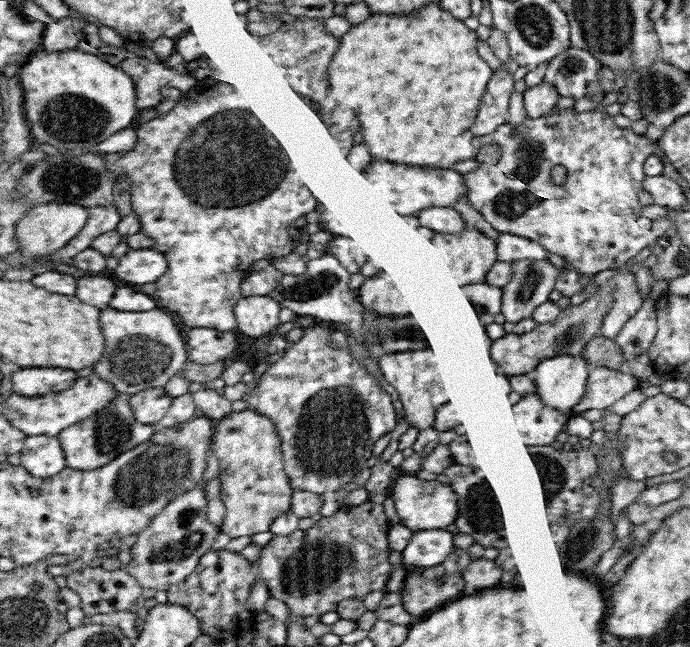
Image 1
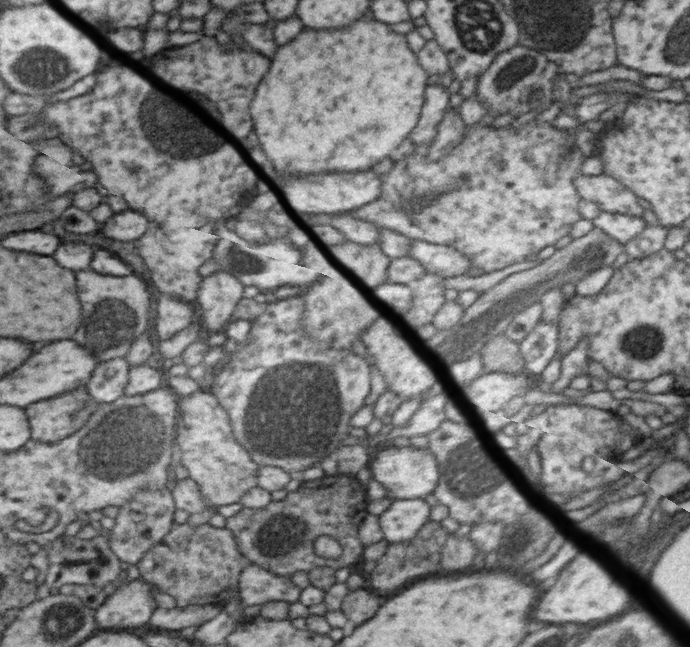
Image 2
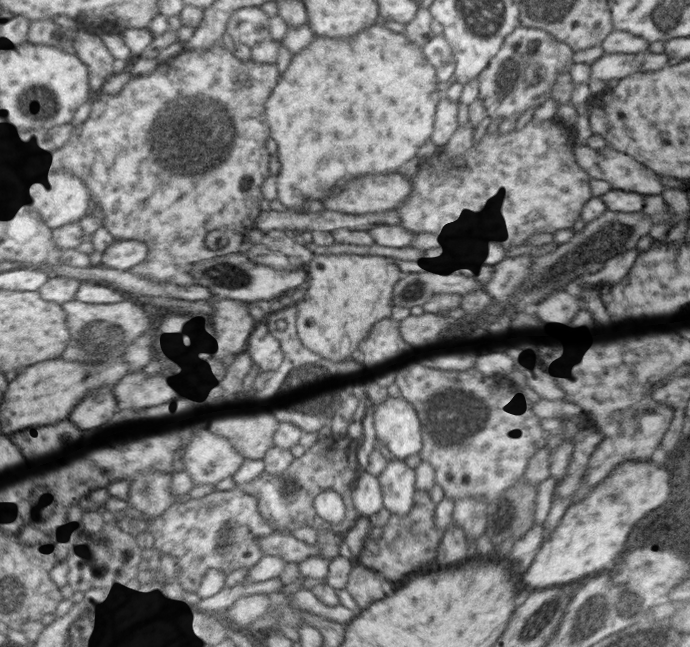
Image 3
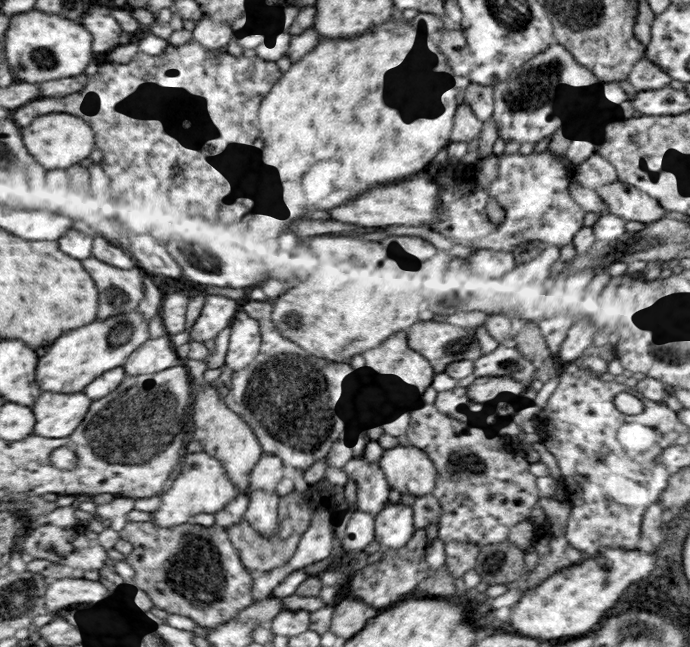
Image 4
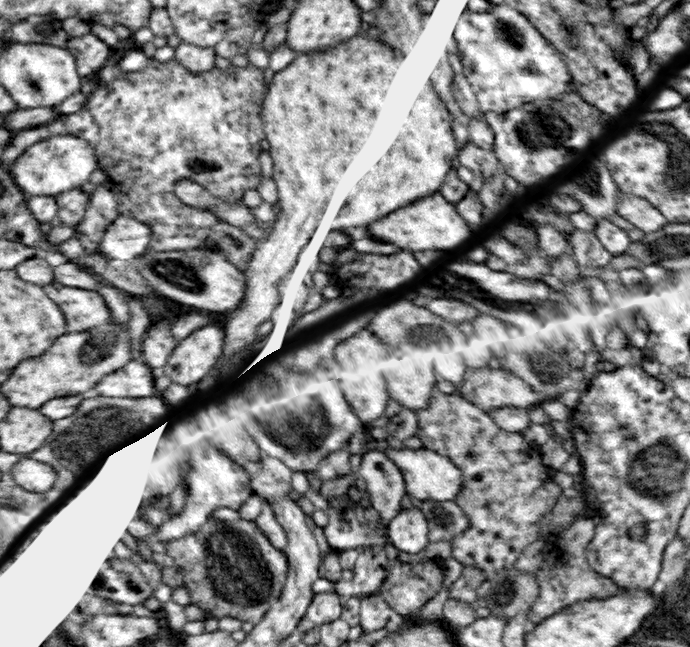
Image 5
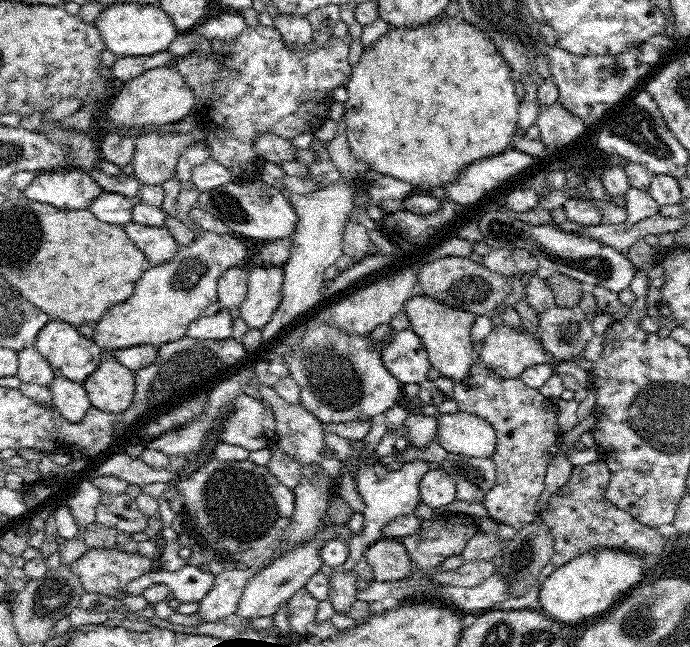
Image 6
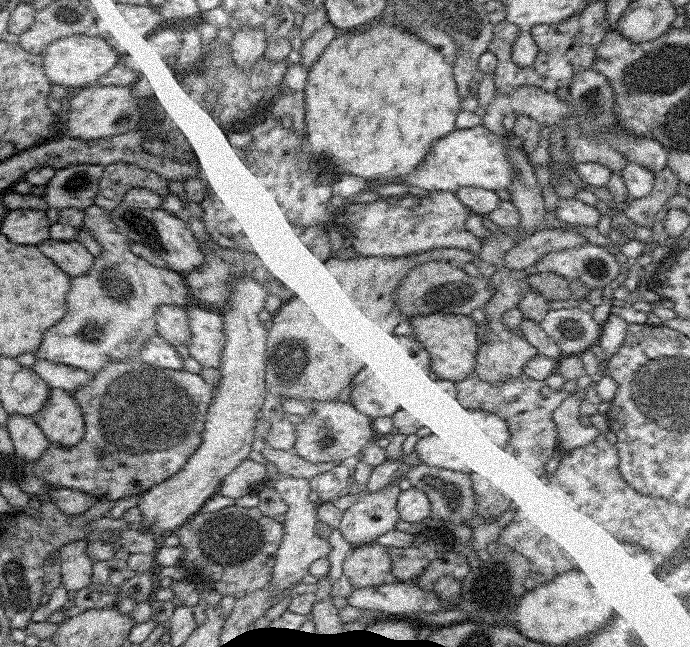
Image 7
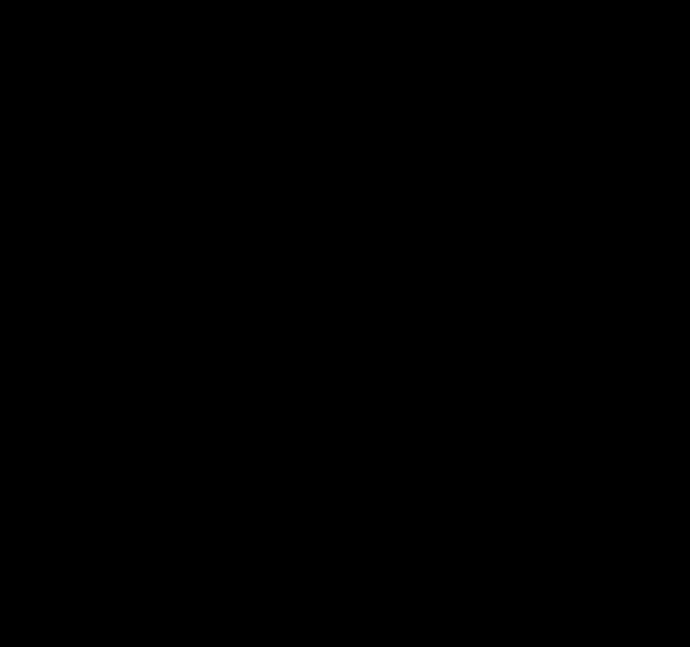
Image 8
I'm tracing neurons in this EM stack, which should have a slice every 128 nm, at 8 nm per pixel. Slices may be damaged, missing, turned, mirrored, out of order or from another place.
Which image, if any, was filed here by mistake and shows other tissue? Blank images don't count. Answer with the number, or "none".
none

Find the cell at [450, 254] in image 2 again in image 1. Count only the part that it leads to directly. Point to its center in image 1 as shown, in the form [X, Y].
[508, 247]

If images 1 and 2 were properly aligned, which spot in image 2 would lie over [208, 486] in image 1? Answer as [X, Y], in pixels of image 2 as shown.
[169, 459]

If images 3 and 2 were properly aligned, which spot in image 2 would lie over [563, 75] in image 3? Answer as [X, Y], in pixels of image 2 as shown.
[565, 101]

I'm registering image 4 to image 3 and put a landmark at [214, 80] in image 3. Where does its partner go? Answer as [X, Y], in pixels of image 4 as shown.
[211, 66]

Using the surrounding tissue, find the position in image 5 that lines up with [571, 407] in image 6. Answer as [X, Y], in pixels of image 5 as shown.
[560, 459]

